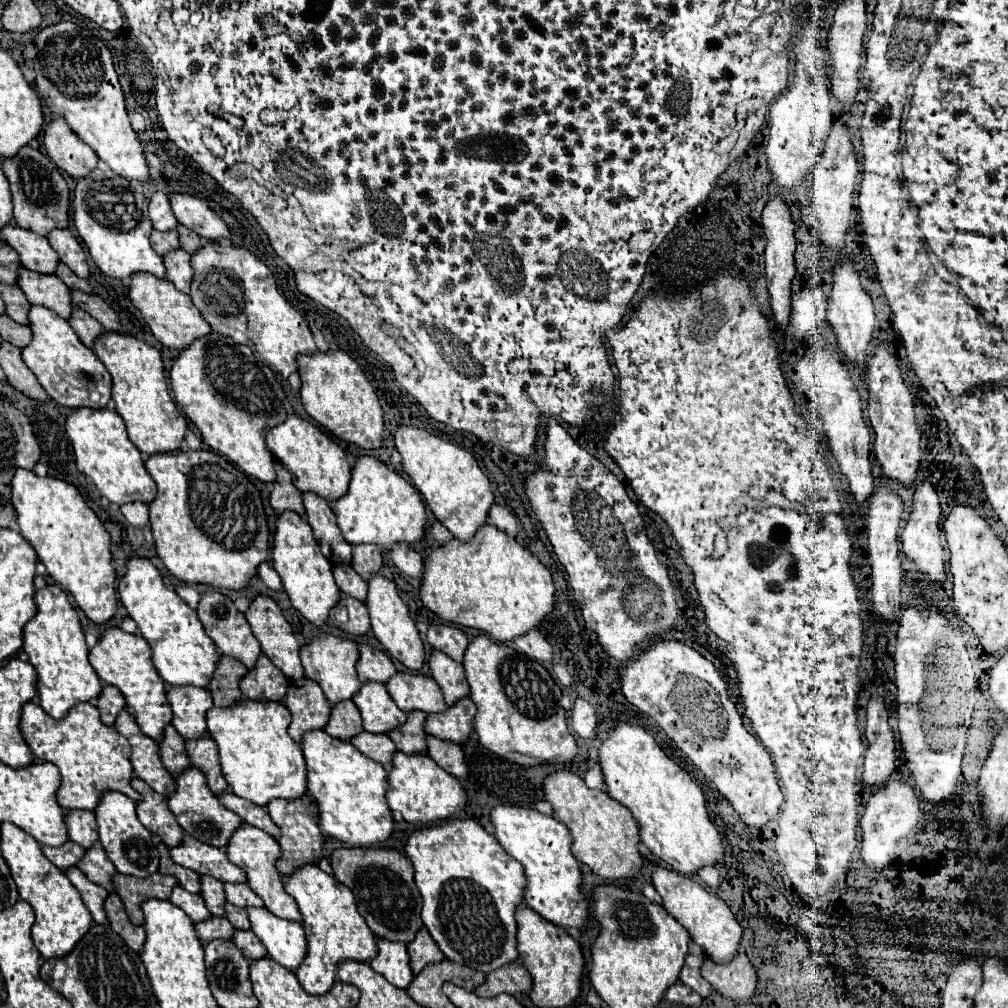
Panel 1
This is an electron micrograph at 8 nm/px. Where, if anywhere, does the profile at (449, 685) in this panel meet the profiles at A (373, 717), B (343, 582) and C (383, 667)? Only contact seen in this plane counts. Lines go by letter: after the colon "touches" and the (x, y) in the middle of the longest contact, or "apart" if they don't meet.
A: apart
B: apart
C: apart

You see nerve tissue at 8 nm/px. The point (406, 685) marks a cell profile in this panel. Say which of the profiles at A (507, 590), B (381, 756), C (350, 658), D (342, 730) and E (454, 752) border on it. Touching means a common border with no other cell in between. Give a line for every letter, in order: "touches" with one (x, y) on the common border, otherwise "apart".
A: apart
B: apart
C: apart
D: apart
E: apart

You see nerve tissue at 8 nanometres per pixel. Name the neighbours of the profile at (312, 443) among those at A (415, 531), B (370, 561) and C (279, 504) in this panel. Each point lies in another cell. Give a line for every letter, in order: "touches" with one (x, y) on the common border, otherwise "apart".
A: touches (348, 487)
B: apart
C: touches (290, 475)

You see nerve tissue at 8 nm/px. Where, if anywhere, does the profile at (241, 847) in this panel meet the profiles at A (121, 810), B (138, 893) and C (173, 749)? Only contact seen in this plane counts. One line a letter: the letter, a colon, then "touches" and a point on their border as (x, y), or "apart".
A: apart
B: apart
C: apart

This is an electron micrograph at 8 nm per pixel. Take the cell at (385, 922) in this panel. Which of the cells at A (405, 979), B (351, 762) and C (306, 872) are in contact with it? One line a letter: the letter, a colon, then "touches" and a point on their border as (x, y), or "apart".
A: touches (393, 940)
B: touches (364, 847)
C: touches (356, 906)

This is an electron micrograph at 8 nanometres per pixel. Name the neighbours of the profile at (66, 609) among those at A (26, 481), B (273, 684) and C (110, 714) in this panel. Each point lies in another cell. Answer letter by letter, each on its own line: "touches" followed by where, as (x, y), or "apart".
A: touches (66, 592)
B: apart
C: touches (100, 693)

